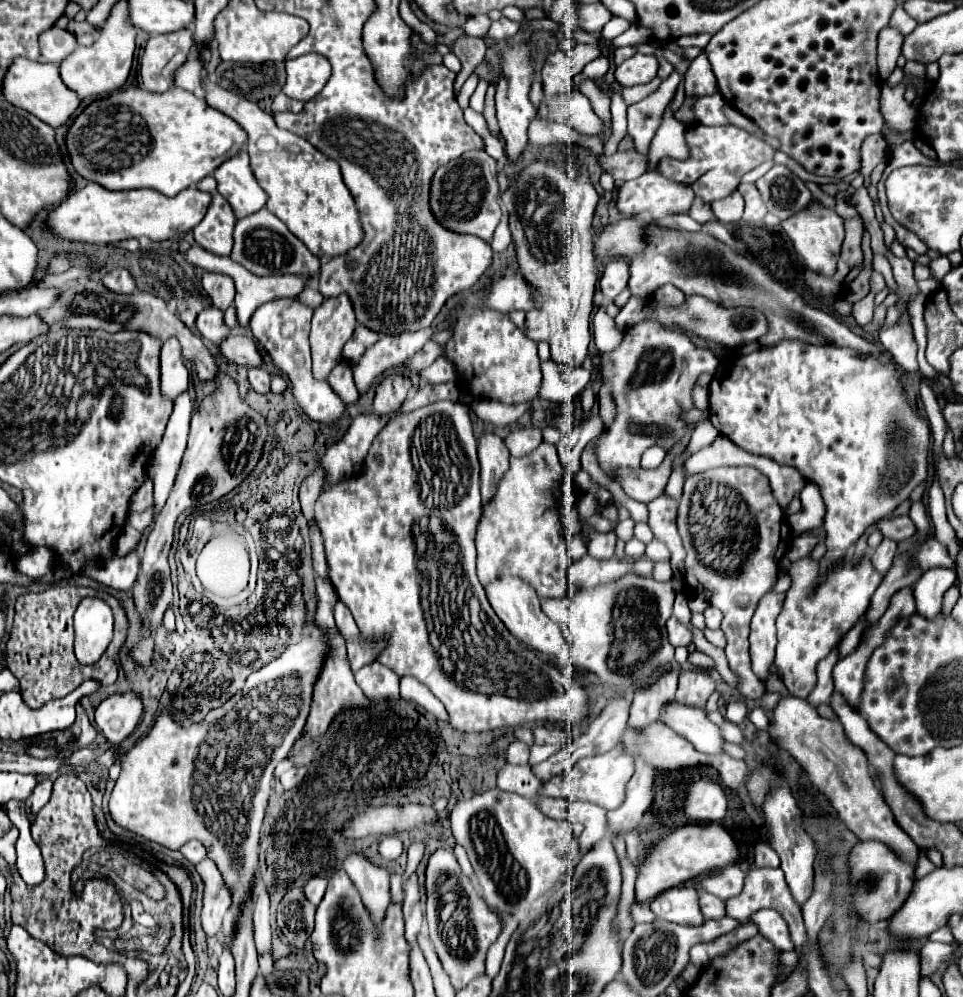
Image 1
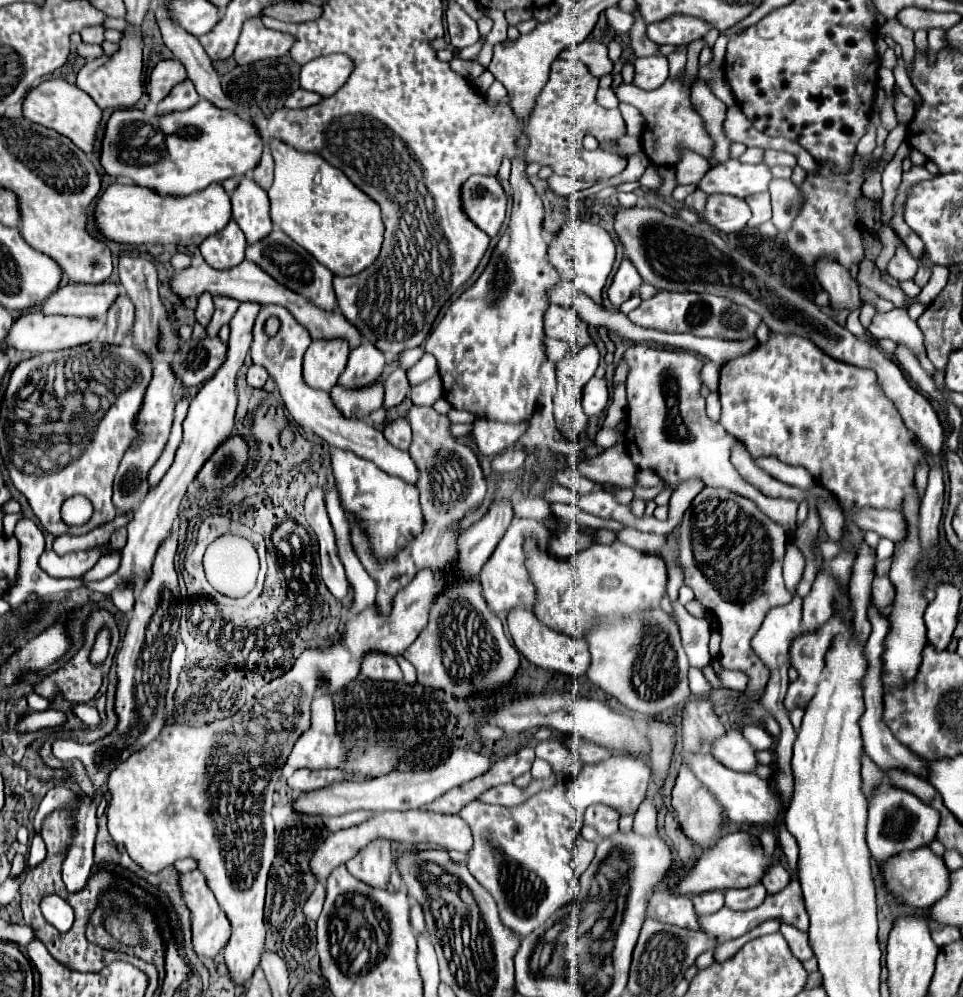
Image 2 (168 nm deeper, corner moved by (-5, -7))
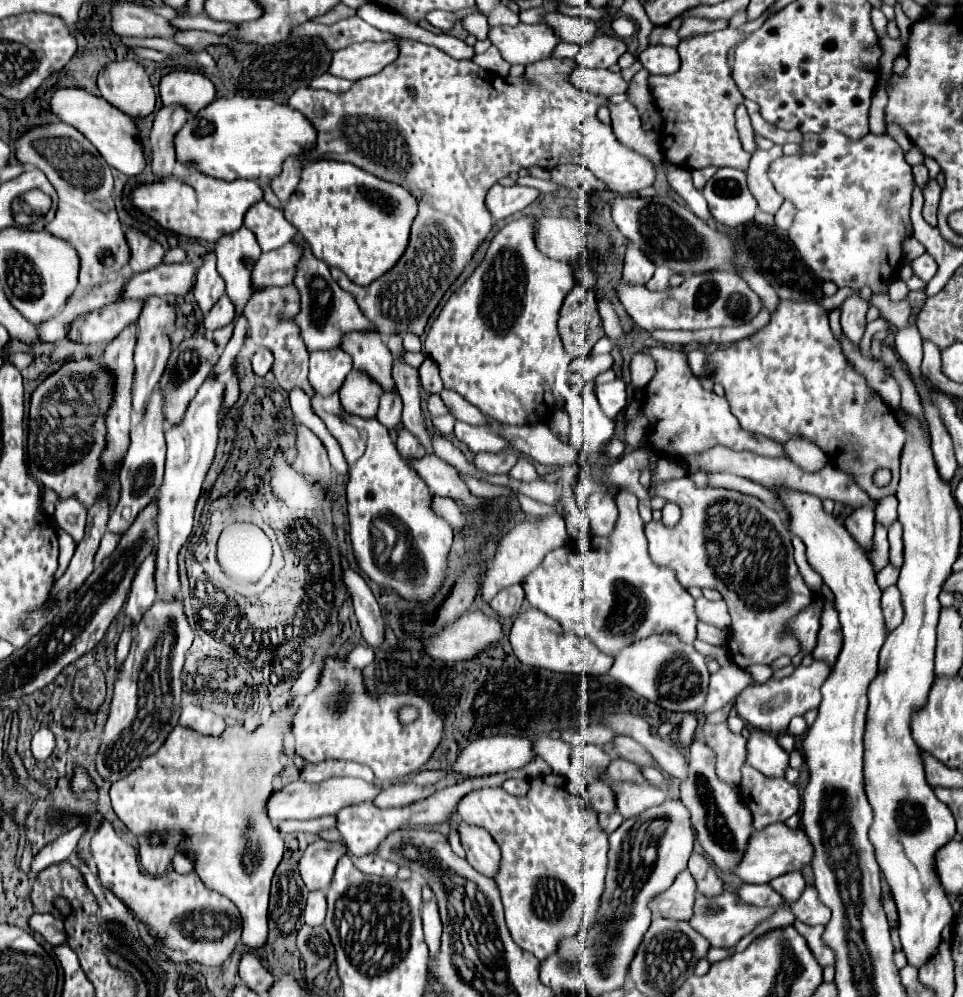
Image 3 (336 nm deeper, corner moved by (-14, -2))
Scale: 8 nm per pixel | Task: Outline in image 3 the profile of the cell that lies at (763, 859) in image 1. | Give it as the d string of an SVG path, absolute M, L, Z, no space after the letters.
M790 871L786 875L780 875L776 879L770 881L772 889L778 891L786 901L792 901L792 899L798 899L800 897L800 891L804 891L806 883L804 883L804 877L800 871Z

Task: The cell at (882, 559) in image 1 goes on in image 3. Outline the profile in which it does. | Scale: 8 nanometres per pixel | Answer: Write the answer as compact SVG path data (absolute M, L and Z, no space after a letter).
M892 585L882 591L882 611L884 611L884 621L886 621L888 631L892 631L896 625L900 625L904 607L902 607L902 595L900 595L898 587Z

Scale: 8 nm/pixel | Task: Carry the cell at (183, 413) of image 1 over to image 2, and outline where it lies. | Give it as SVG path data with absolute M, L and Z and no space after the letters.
M119 588L119 590L115 590L115 592L111 594L111 598L113 598L113 604L117 606L119 612L125 612L125 614L131 612L133 600L135 600L131 588Z

